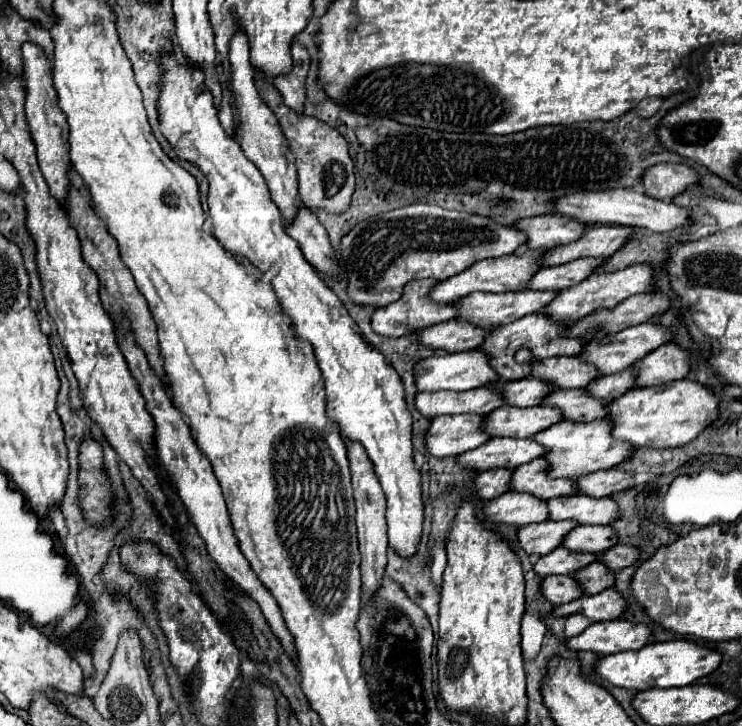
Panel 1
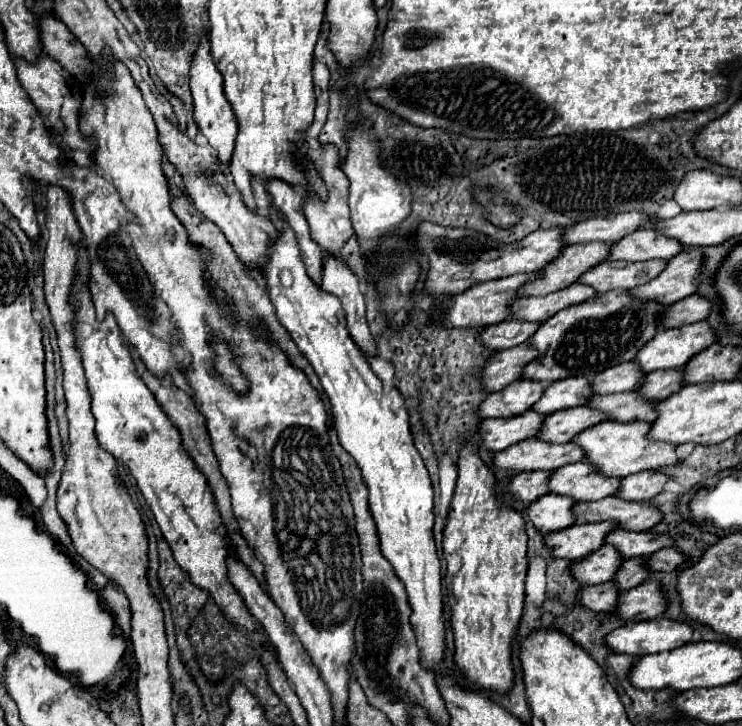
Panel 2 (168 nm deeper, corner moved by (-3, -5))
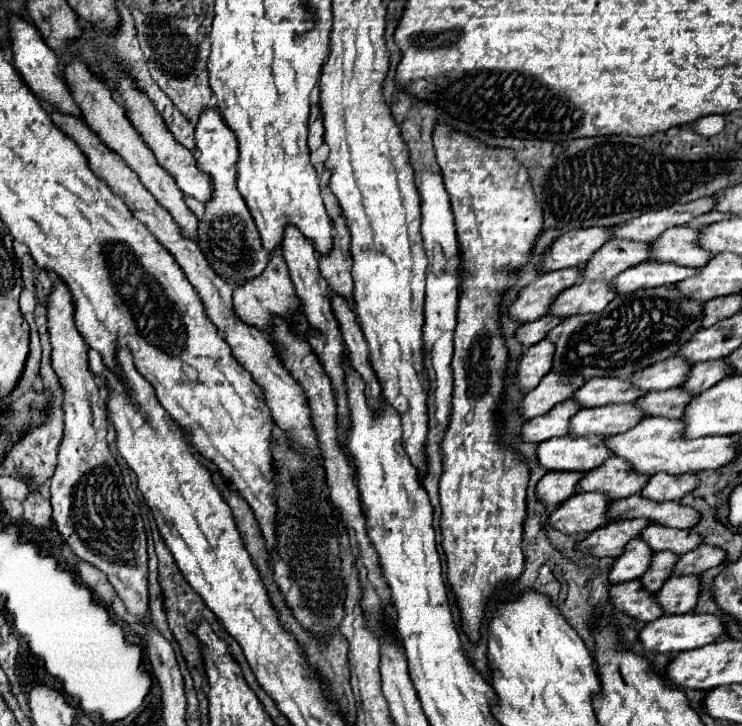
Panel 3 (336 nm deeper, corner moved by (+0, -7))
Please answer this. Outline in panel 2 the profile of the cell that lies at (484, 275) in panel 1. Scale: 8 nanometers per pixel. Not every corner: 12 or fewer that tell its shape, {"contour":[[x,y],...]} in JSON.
{"contour":[[610,242],[568,246],[520,296],[538,296],[574,284],[602,264]]}

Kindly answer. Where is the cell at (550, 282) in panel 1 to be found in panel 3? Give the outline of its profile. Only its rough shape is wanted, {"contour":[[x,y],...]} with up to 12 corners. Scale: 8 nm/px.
{"contour":[[645,262],[615,276],[623,296],[639,288],[671,286],[693,274],[671,262]]}

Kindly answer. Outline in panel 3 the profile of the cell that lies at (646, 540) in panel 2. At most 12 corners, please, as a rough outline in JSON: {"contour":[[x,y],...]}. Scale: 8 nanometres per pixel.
{"contour":[[643,528],[641,538],[653,552],[689,552],[701,544],[691,530]]}

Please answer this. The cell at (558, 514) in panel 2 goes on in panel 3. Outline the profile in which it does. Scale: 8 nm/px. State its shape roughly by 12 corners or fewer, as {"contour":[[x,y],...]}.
{"contour":[[573,494],[549,514],[565,534],[593,532],[609,522],[607,496]]}

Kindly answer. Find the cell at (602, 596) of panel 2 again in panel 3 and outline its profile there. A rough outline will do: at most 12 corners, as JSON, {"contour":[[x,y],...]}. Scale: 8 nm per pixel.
{"contour":[[639,580],[613,584],[609,602],[627,616],[651,622],[663,616]]}

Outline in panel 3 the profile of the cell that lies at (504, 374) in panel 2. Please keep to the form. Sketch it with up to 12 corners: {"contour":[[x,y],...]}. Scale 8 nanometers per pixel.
{"contour":[[549,340],[527,348],[517,362],[515,384],[535,388],[551,370]]}

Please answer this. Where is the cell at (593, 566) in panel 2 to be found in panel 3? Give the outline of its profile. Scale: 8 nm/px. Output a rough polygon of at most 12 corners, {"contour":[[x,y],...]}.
{"contour":[[633,538],[621,556],[613,558],[609,582],[635,580],[647,568],[651,550]]}

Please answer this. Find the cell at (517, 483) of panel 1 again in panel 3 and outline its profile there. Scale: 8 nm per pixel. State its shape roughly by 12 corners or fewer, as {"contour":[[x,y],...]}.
{"contour":[[617,456],[585,472],[577,492],[603,492],[611,500],[639,494],[639,476]]}

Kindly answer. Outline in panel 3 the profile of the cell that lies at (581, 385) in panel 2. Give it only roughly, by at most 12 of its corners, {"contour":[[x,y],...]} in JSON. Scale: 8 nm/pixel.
{"contour":[[591,378],[573,392],[583,408],[631,402],[629,380]]}

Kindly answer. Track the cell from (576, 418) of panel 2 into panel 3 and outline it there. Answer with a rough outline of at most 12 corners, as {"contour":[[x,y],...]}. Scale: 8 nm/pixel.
{"contour":[[631,404],[581,408],[571,436],[627,432],[643,416]]}

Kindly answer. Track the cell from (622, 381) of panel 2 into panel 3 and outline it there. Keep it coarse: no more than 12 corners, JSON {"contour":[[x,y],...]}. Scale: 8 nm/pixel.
{"contour":[[667,358],[629,380],[641,392],[677,388],[685,360]]}

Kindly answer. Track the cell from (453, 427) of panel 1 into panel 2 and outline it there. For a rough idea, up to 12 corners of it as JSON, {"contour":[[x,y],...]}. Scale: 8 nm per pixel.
{"contour":[[528,410],[514,418],[484,420],[482,446],[500,452],[536,438],[544,414]]}

